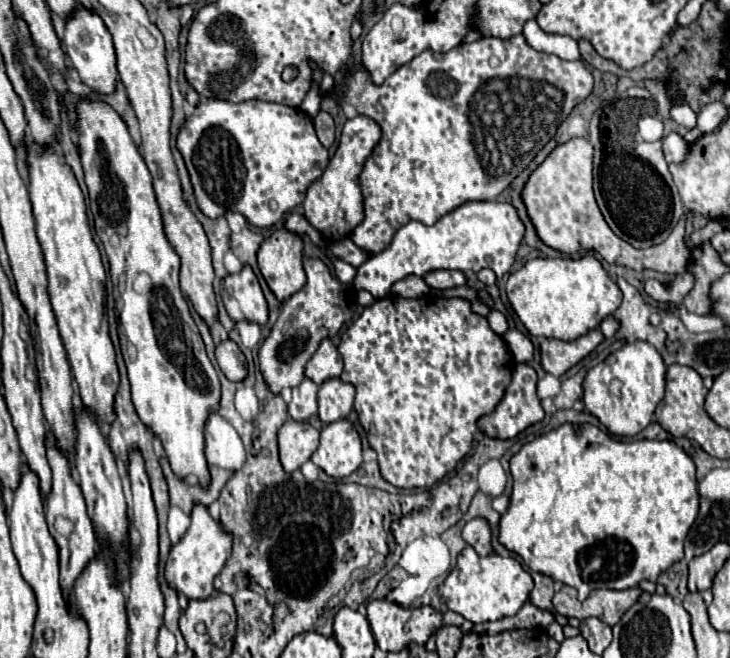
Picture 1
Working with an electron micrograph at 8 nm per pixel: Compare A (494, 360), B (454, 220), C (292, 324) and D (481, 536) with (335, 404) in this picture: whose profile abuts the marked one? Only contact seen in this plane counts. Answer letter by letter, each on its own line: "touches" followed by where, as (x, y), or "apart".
A: touches (353, 387)
B: apart
C: apart
D: apart

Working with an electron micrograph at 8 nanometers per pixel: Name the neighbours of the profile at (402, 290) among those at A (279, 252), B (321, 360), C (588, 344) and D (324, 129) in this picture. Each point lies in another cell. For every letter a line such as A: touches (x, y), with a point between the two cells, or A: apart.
A: apart
B: apart
C: apart
D: apart

